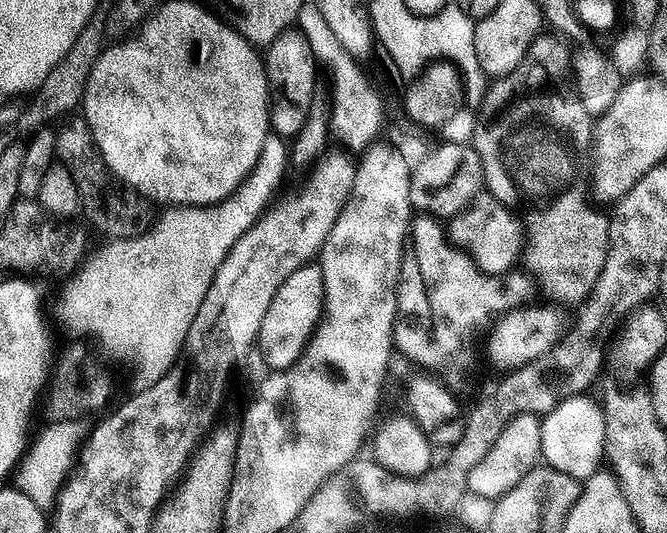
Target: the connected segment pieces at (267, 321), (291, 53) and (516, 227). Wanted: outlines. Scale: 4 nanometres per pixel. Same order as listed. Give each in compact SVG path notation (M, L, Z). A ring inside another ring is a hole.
M309 262L303 268L294 270L278 286L270 307L266 309L266 318L260 323L258 337L258 352L264 355L264 360L272 370L289 368L304 352L304 347L324 313L324 279L319 267Z
M289 30L283 32L274 43L267 45L263 61L264 69L268 75L271 131L277 136L294 138L302 130L302 126L310 114L314 94L318 91L316 55L312 53L310 42L303 32Z
M481 194L468 205L464 211L451 217L447 221L446 231L450 237L451 243L460 248L465 248L469 252L471 263L475 264L481 272L486 272L490 276L503 277L505 273L513 267L512 264L521 259L522 256L522 224L516 221L517 213L508 205L502 203L500 199L491 194Z

